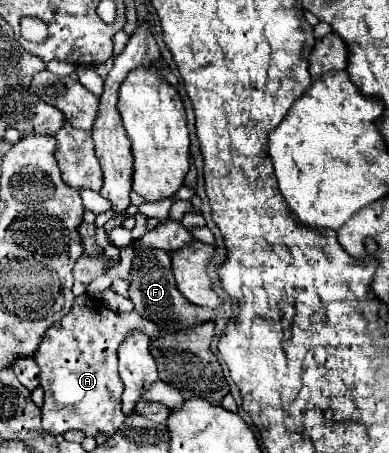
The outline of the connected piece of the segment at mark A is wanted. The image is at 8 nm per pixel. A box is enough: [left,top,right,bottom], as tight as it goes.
[34,297,162,437]

